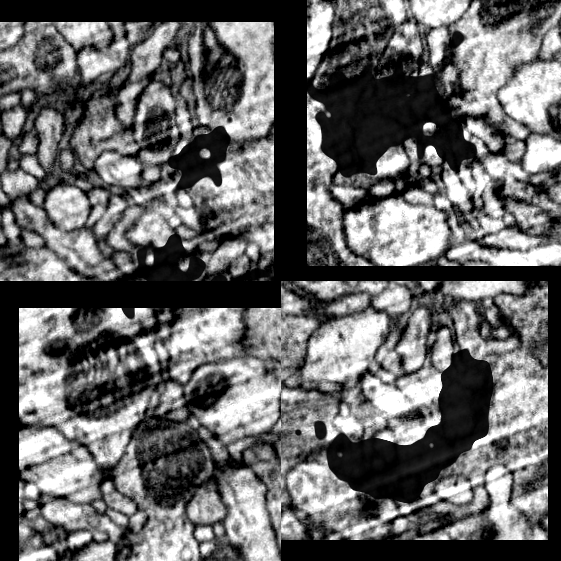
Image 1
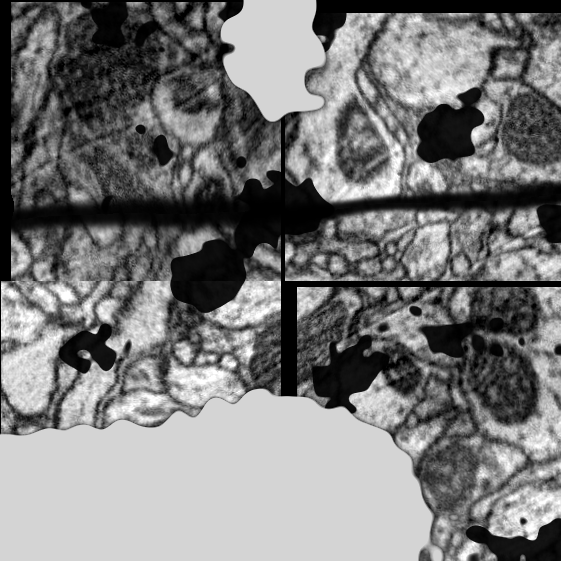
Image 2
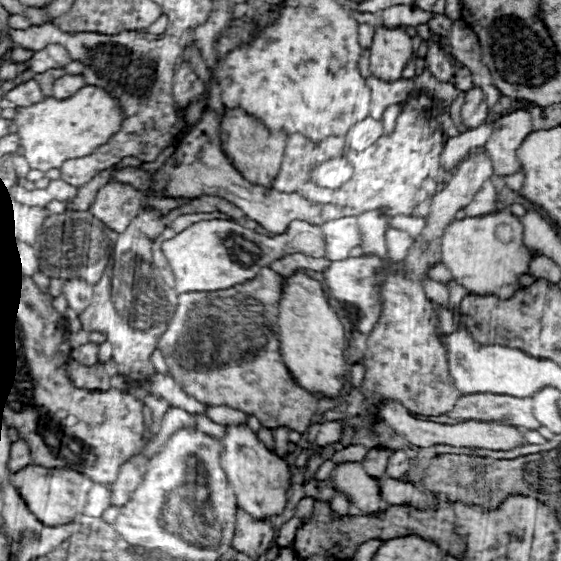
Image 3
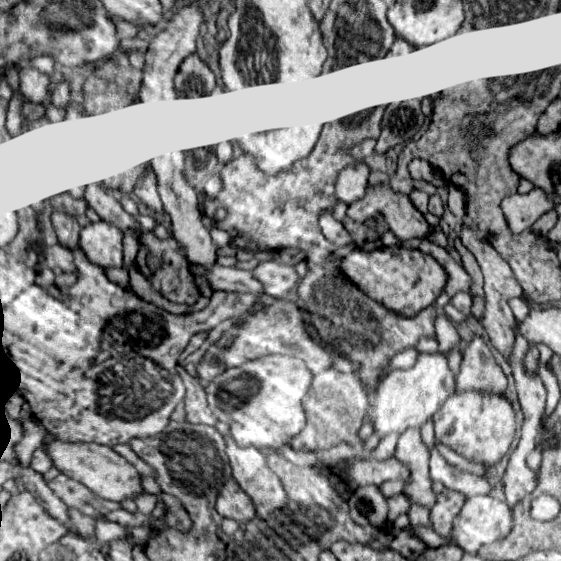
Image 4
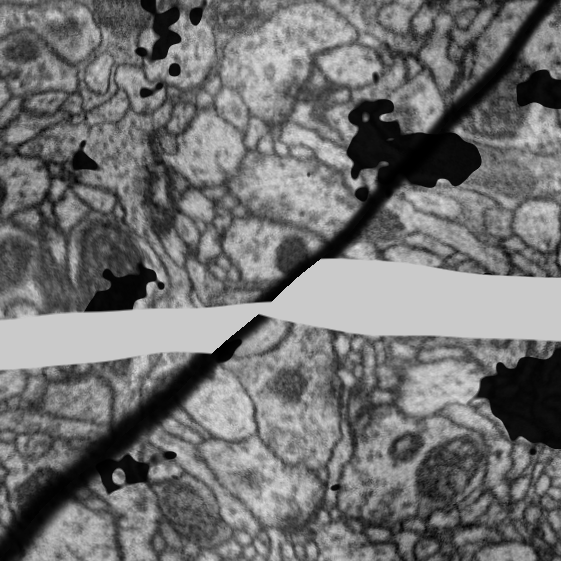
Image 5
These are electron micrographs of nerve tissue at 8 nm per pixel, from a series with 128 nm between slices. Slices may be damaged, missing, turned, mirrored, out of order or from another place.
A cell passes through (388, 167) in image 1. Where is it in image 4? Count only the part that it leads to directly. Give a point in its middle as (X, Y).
(405, 221)

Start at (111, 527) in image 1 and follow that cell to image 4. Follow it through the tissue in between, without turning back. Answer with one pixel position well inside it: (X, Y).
(74, 495)

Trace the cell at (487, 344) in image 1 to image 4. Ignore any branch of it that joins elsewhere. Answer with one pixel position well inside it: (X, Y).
(500, 282)

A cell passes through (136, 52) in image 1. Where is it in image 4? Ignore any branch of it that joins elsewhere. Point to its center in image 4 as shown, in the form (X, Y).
(183, 205)

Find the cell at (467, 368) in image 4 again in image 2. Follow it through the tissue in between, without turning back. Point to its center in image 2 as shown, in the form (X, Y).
(142, 378)

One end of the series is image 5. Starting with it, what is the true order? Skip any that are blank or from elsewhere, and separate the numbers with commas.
5, 3, 2, 4, 1

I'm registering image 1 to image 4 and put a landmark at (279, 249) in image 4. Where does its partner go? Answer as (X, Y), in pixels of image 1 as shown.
(234, 228)

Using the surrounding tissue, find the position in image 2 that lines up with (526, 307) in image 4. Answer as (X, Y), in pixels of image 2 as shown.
(85, 311)

